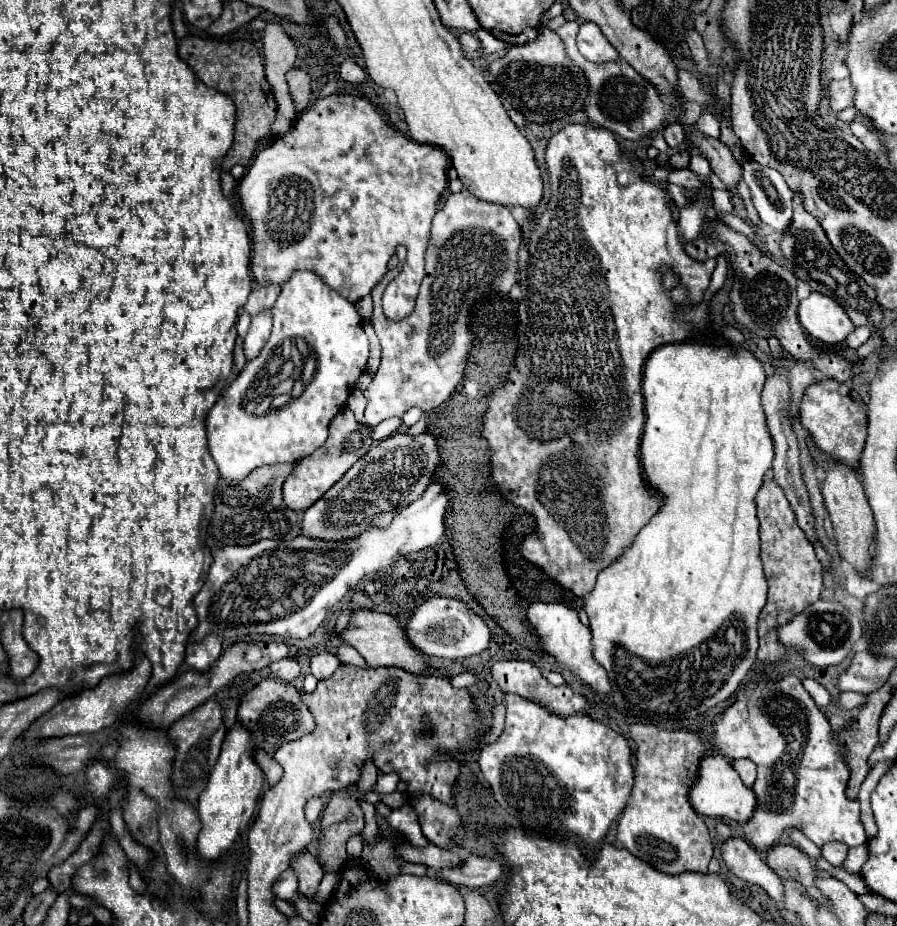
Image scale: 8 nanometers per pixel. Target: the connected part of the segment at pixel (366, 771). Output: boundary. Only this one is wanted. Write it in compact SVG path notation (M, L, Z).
M365 760L363 768L361 768L361 778L355 782L361 794L365 794L372 790L372 786L377 782L377 766L373 764L373 760Z

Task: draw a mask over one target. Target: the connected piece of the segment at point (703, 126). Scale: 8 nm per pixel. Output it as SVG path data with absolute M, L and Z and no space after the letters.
M705 110L699 118L699 122L695 124L695 128L705 134L705 136L711 136L711 138L719 138L719 118L715 118L709 110Z

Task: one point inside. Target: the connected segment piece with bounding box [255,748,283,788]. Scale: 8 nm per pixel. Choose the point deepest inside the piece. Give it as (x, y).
(273, 772)

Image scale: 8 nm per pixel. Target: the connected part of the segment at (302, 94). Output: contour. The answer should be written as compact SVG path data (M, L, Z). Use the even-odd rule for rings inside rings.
M289 70L287 84L289 84L289 94L293 98L297 112L307 110L311 104L311 80L309 80L309 76L301 70Z

